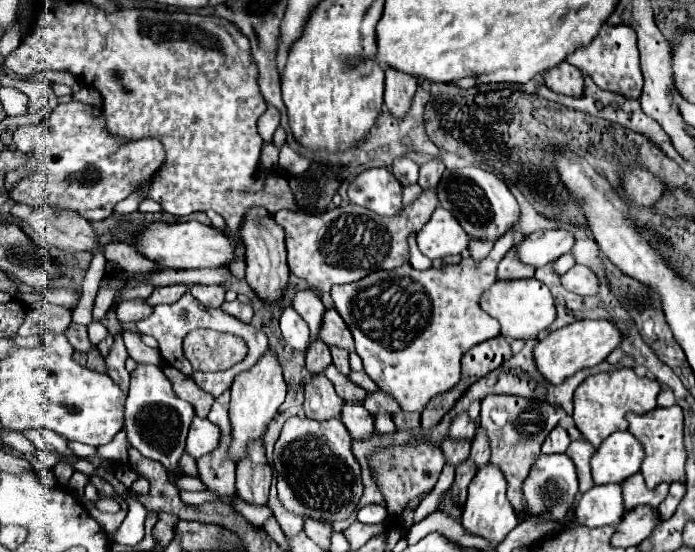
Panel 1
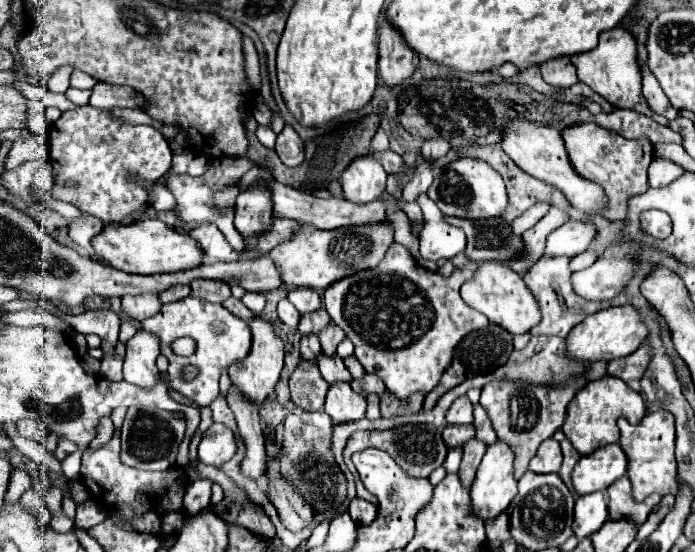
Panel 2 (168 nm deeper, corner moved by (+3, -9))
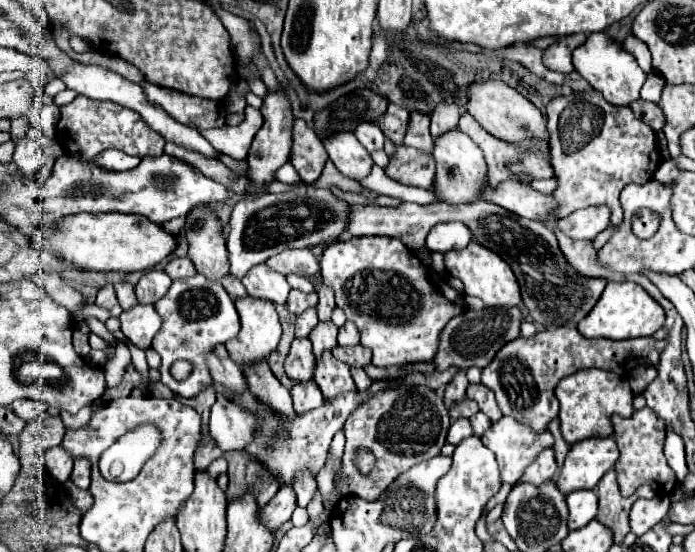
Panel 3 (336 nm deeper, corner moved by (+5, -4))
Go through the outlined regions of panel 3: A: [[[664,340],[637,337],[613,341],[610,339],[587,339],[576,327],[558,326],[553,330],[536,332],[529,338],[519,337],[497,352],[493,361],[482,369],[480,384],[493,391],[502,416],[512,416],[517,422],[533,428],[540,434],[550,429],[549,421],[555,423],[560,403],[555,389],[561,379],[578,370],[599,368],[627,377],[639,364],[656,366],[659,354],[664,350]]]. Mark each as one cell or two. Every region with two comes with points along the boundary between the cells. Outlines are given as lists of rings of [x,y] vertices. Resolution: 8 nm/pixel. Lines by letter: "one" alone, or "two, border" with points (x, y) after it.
A: one

